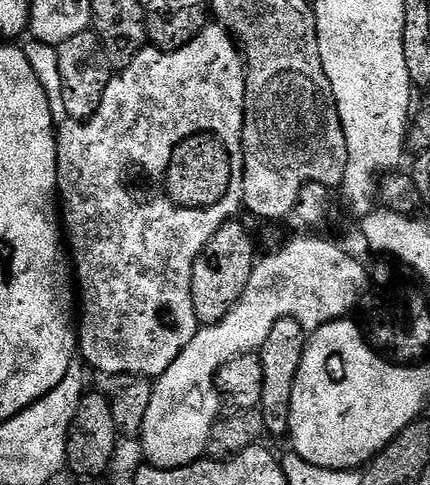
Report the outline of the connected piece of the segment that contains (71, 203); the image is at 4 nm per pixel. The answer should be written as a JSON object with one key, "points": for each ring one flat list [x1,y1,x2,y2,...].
{"points":[[219,22,209,23,207,28,201,28,193,40,181,43,179,46,173,47,171,50,165,50,163,47,152,48,153,46,145,46,131,57,132,62,125,66,124,73,117,75,108,87,108,95,104,97,104,102,100,106,100,111,95,116,89,116,83,122,73,123,72,129,68,133,59,137,60,155,62,157,63,168,63,188,62,188,62,224,66,229,66,240,70,245,71,255,74,257,74,272,78,277,78,292,82,297,82,323,78,328,78,352,81,357,93,369,97,368,100,372,109,372,112,376,124,376,123,378,159,378,165,370,174,362,174,358,178,358,182,354,182,350,186,350,186,346,190,346,190,342,196,337,196,333,200,331,202,325,200,319,196,317,196,307,194,306,194,298,192,297,192,275,194,274,197,260,204,253,204,247,214,238,214,234,218,234,218,230,223,224,227,224,229,220,239,217,242,209,245,207,244,198,244,179,248,173,246,167,246,157,244,157,244,121,246,119,246,109,248,107,248,74,246,71,246,56,242,51,241,45,234,41,233,33,229,31,223,24]]}

